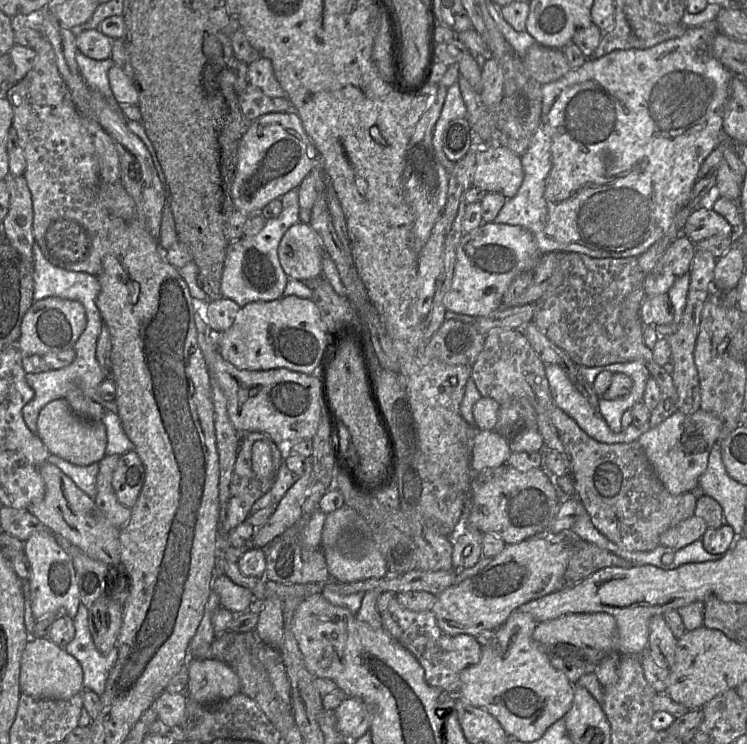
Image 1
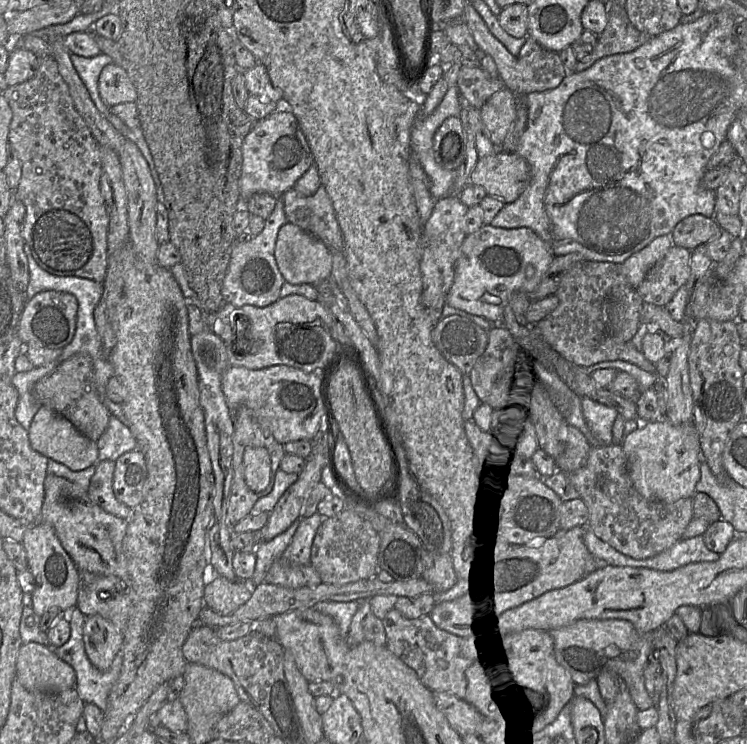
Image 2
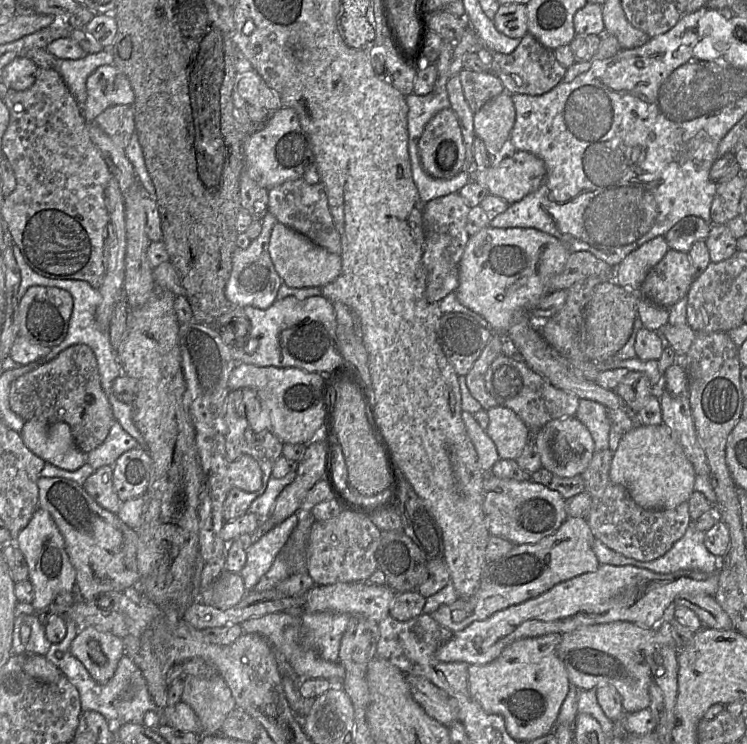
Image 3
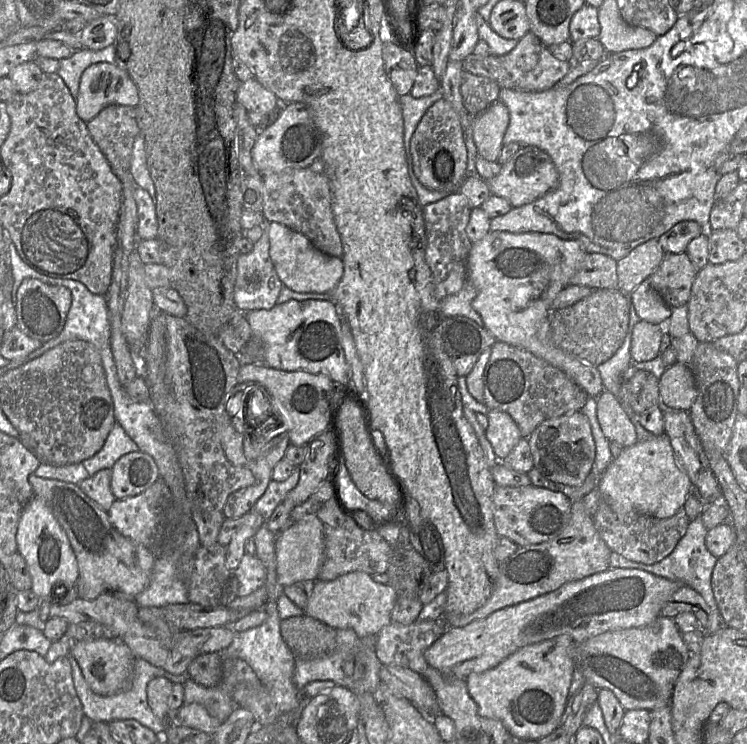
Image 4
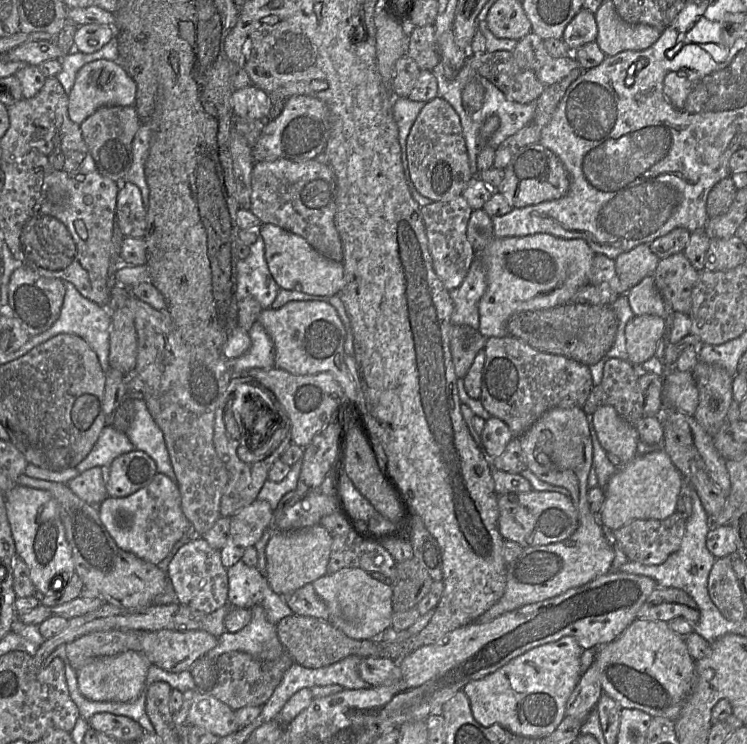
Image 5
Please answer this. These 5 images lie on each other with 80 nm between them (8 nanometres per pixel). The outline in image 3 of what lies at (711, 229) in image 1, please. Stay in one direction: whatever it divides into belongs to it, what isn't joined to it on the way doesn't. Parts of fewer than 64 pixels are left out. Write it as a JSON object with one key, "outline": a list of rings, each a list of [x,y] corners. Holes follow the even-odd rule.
{"outline":[[[687,216],[674,224],[664,238],[669,249],[688,253],[695,242],[707,239],[712,225],[700,217]]]}

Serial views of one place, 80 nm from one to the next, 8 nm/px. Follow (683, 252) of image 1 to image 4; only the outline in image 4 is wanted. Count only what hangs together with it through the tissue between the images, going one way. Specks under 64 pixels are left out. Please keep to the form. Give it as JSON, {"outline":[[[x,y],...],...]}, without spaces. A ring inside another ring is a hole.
{"outline":[[[685,252],[668,253],[647,279],[661,298],[670,307],[675,308],[687,305],[697,272]]]}

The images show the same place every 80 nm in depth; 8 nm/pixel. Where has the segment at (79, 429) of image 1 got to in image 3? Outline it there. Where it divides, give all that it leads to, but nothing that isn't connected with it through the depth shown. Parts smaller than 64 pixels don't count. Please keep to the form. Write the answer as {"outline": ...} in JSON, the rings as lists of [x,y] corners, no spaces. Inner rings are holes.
{"outline":[[[26,421],[19,434],[25,446],[45,463],[68,471],[77,470],[87,463],[87,454],[77,448],[65,422]]]}

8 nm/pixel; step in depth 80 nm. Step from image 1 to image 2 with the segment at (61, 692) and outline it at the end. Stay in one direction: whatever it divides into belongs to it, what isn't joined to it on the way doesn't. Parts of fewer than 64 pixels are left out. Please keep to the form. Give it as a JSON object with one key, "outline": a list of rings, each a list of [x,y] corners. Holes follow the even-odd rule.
{"outline":[[[36,642],[24,643],[18,652],[16,678],[29,691],[62,692],[75,687],[76,674],[71,665],[60,659],[51,646]]]}

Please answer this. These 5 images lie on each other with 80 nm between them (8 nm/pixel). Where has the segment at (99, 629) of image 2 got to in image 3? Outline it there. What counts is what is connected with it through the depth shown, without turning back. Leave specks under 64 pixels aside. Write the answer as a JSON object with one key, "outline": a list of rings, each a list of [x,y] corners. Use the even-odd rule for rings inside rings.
{"outline":[[[94,626],[81,627],[71,643],[70,653],[99,684],[105,684],[111,679],[125,654],[122,638]]]}

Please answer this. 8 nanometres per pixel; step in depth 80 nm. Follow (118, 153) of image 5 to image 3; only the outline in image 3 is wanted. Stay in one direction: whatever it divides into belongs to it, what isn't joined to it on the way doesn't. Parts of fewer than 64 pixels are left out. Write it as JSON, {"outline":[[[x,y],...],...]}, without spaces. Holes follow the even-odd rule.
{"outline":[[[114,105],[101,112],[94,120],[119,147],[126,149],[135,132],[133,106]]]}

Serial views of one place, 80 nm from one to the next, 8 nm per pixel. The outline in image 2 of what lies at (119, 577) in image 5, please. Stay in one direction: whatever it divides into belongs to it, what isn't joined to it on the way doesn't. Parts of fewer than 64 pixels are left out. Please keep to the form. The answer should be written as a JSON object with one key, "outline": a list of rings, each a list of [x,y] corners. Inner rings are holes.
{"outline":[[[47,473],[39,520],[53,527],[78,570],[128,578],[127,561],[123,550],[128,519],[119,518],[103,510],[91,500],[87,491],[77,484]]]}

